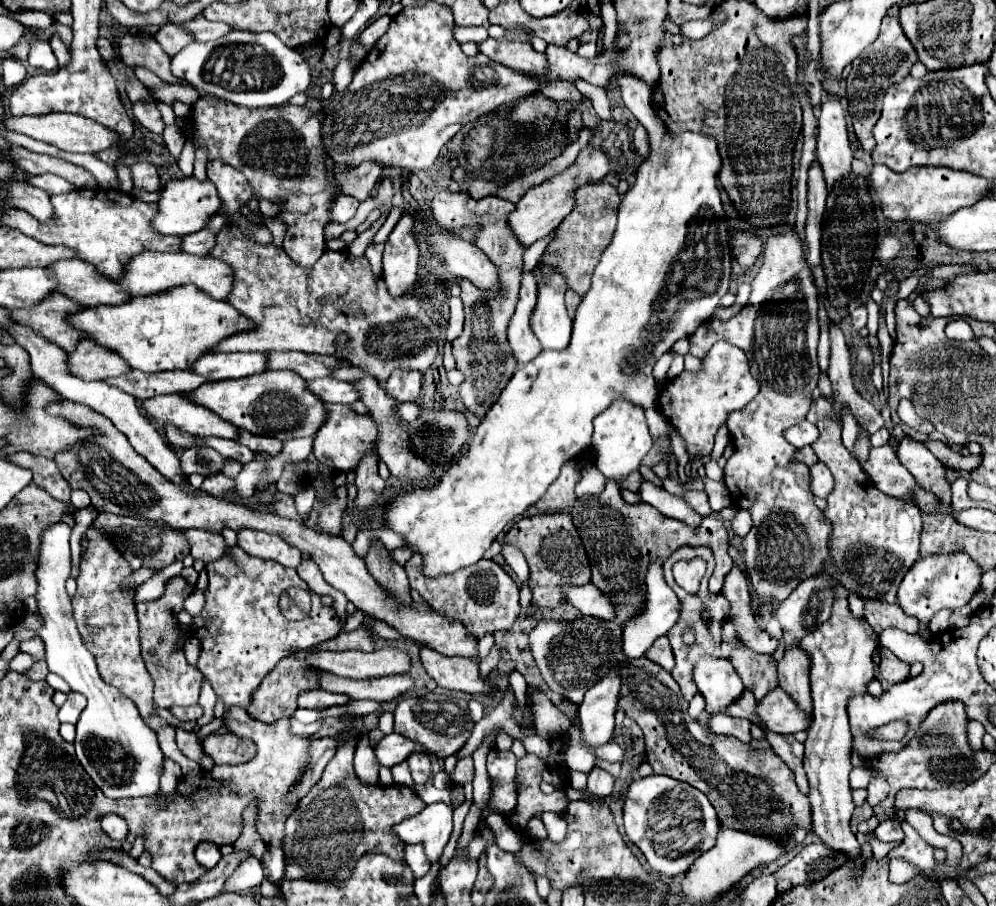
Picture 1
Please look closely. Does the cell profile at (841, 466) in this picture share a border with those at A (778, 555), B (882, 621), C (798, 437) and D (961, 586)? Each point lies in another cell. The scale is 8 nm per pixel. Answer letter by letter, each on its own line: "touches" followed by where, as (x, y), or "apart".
A: touches (824, 562)
B: touches (880, 600)
C: touches (817, 435)
D: touches (903, 578)

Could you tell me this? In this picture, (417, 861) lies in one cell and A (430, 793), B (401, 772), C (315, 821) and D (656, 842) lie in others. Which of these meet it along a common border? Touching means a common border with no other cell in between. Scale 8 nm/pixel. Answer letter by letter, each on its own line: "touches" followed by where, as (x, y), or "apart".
A: apart
B: apart
C: touches (403, 853)
D: apart

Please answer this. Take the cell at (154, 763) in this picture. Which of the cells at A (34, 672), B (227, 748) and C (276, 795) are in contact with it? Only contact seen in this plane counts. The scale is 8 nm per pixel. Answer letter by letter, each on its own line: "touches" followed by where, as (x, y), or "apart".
A: touches (46, 665)
B: apart
C: touches (153, 794)

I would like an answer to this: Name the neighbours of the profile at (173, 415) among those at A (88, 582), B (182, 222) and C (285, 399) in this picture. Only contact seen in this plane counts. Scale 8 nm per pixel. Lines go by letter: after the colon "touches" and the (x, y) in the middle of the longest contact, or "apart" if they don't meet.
A: apart
B: apart
C: touches (213, 412)

